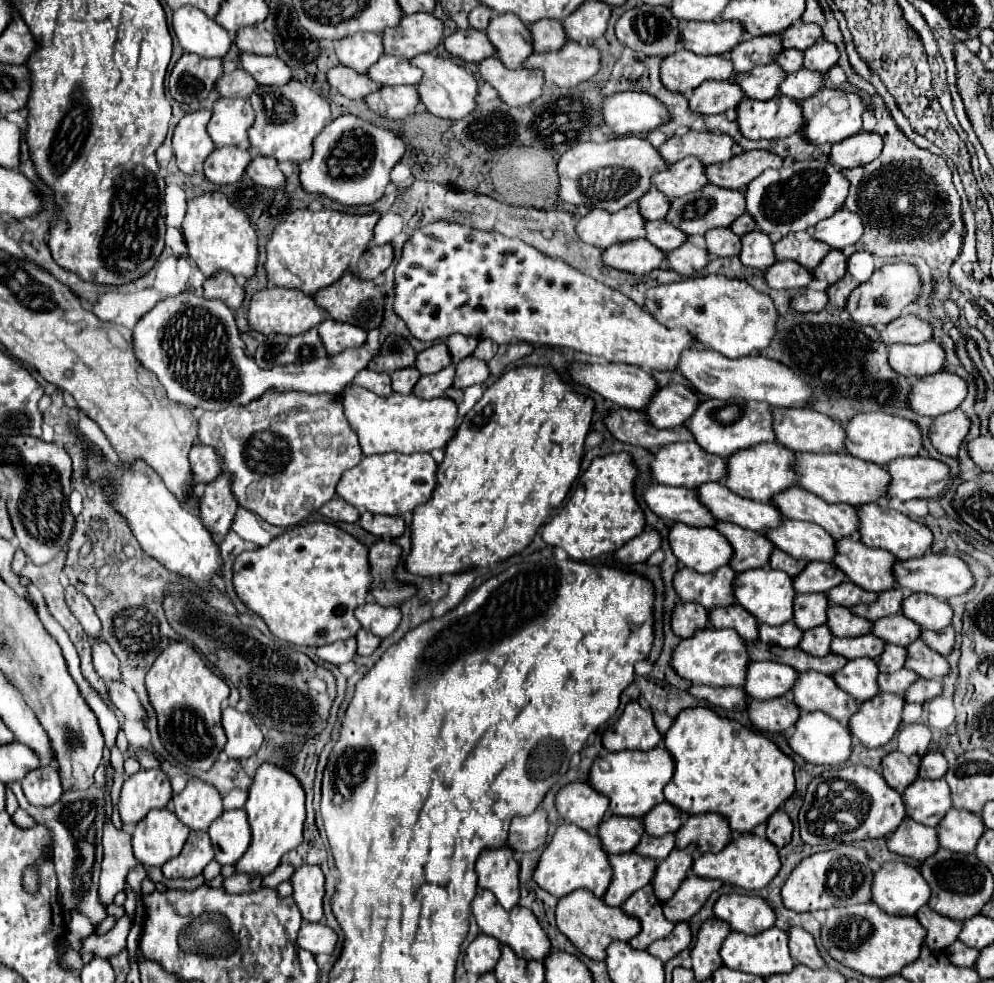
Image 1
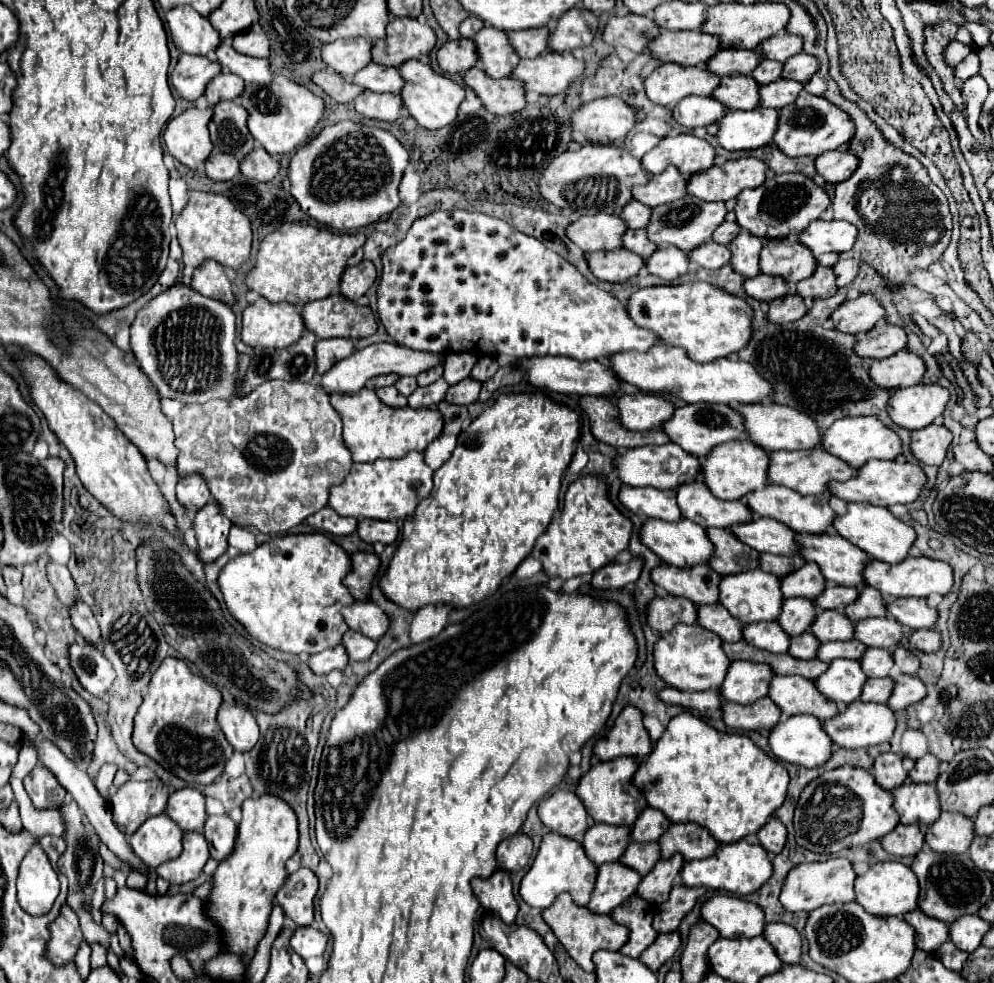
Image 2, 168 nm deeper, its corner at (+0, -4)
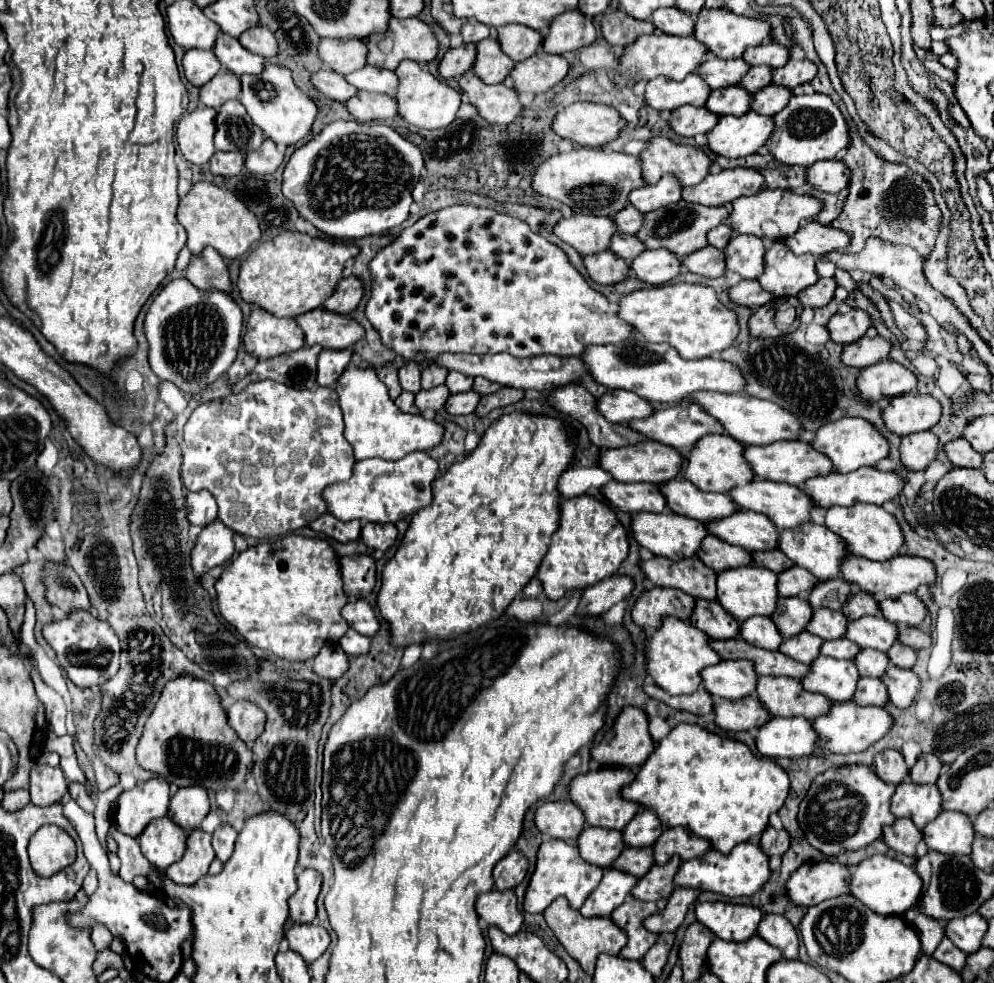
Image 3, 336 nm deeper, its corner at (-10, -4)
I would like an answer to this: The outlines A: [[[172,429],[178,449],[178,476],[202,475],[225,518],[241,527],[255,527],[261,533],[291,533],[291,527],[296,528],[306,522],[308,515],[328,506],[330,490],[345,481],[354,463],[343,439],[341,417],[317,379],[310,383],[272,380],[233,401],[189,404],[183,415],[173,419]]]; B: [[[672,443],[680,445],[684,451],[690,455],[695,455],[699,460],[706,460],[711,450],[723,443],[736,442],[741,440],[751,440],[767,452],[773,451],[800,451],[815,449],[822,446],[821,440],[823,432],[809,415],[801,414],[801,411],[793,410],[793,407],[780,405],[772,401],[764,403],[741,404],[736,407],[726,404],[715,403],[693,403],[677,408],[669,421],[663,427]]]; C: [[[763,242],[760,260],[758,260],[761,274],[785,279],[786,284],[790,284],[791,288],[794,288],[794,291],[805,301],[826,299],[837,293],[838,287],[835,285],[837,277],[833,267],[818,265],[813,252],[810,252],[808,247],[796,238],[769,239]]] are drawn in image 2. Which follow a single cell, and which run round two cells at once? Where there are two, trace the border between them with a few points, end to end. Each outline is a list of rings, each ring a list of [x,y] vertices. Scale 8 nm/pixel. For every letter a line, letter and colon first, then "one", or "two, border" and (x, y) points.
A: one
B: two, border (736, 407), (744, 421), (744, 427), (750, 439)
C: two, border (818, 265), (807, 278), (800, 280), (794, 287)

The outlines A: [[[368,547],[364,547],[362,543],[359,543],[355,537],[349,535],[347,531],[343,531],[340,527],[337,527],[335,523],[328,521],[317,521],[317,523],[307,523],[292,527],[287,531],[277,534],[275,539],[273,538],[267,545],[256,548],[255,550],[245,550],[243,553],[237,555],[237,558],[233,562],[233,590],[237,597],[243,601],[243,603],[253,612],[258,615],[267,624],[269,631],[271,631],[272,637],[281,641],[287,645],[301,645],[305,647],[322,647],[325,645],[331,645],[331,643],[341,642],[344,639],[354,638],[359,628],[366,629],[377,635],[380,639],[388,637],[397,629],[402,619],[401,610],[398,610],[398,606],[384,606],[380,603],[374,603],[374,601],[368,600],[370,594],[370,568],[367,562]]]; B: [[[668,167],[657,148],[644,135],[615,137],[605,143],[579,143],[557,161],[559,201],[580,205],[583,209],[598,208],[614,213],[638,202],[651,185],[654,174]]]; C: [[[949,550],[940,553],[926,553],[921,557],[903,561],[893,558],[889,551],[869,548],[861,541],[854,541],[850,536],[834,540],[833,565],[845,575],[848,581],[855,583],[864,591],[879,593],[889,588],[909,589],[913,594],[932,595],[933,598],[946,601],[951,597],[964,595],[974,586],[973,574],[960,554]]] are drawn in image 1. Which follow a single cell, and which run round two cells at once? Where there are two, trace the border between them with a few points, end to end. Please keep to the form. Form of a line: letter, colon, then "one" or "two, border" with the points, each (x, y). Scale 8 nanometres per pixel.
A: two, border (367, 599), (353, 611), (354, 617), (361, 627)
B: one
C: two, border (896, 560), (890, 568), (896, 585)

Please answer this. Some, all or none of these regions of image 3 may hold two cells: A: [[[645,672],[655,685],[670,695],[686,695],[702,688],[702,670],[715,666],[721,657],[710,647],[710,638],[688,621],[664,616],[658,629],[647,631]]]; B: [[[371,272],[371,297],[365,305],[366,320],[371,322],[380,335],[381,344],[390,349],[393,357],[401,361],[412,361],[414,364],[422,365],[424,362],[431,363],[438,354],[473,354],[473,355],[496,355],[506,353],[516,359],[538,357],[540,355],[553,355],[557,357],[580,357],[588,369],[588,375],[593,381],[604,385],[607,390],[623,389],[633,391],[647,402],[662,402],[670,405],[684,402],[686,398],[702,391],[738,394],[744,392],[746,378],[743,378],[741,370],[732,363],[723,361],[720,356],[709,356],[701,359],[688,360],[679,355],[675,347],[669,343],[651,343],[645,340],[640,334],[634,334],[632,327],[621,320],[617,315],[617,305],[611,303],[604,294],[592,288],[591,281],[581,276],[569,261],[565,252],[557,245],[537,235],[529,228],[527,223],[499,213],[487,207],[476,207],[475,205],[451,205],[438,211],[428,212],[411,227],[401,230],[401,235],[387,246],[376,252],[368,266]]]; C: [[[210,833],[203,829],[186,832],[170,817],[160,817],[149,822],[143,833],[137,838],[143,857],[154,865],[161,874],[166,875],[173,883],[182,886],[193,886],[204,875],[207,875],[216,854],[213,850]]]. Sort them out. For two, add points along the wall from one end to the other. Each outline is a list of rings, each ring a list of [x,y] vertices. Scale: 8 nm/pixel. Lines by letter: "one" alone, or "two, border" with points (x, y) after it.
A: one
B: two, border (632, 333), (616, 342), (588, 345), (580, 356)
C: two, border (188, 832), (184, 852), (163, 873)

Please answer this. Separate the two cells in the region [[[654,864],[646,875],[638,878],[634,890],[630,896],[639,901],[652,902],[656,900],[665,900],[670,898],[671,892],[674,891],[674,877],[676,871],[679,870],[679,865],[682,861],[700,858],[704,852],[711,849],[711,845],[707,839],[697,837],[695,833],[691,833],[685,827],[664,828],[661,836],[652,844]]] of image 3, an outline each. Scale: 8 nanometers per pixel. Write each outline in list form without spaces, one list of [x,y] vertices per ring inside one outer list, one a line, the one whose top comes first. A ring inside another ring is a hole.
[[[685,827],[664,828],[661,836],[652,844],[654,864],[663,865],[673,856],[679,856],[682,861],[700,858],[704,852],[711,849],[707,839],[697,837]]]
[[[673,856],[663,865],[653,864],[646,875],[638,878],[630,896],[645,902],[670,898],[674,891],[674,877],[681,862],[679,856]]]

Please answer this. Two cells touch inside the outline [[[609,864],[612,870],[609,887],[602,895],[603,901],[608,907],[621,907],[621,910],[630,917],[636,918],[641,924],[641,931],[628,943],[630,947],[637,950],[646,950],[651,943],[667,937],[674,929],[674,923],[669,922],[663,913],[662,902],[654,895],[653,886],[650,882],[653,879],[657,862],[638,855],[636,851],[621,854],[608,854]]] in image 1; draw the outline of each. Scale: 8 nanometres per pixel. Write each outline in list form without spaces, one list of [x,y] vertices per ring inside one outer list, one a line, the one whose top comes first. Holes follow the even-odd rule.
[[[636,851],[621,854],[608,854],[608,858],[612,874],[610,875],[609,887],[606,888],[605,895],[602,895],[602,898],[608,907],[621,907],[633,892],[650,884],[658,864],[657,862],[653,862],[653,859],[638,855]]]
[[[645,885],[633,892],[621,905],[621,910],[641,924],[641,931],[628,943],[637,950],[646,950],[651,943],[667,937],[674,929],[663,913],[662,902],[654,895],[653,886]]]

